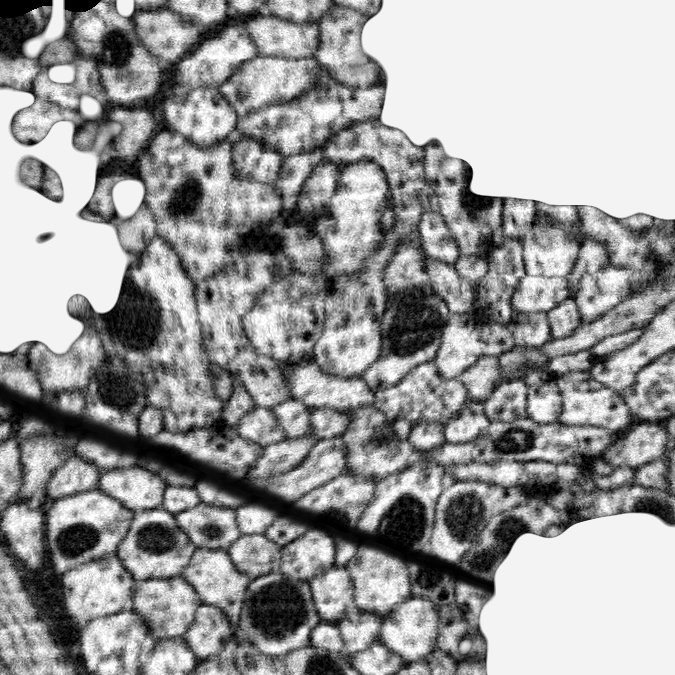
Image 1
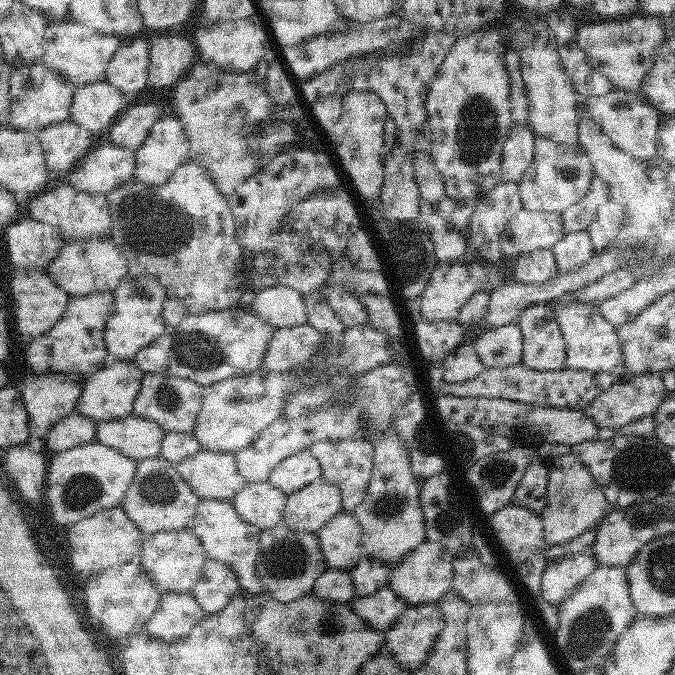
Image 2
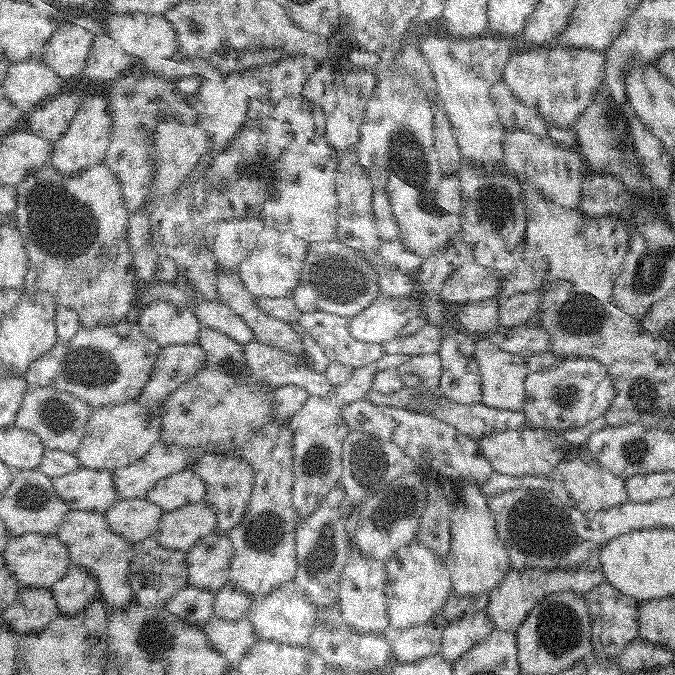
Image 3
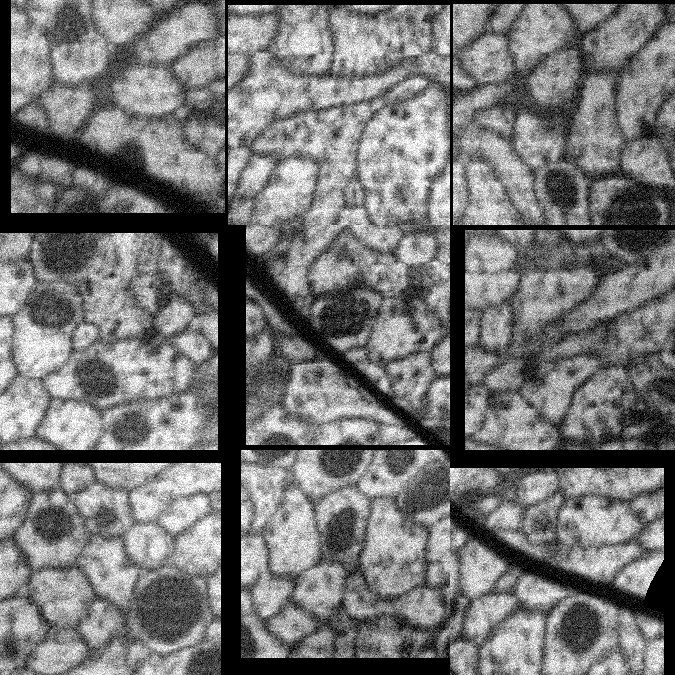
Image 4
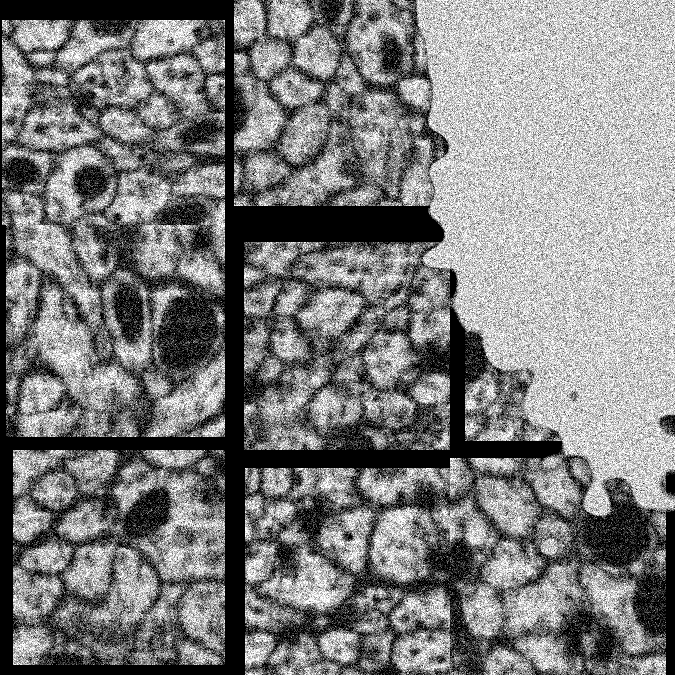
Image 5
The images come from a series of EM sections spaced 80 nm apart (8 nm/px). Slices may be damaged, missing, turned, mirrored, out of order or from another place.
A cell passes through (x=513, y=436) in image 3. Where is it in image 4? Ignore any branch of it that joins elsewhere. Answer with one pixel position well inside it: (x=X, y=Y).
(x=539, y=484)

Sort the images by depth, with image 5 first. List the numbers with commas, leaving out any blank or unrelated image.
5, 4, 1, 2, 3

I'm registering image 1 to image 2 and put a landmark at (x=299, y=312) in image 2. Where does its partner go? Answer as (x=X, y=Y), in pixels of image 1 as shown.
(x=274, y=431)

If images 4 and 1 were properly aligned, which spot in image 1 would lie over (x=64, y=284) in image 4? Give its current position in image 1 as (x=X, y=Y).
(x=132, y=352)

